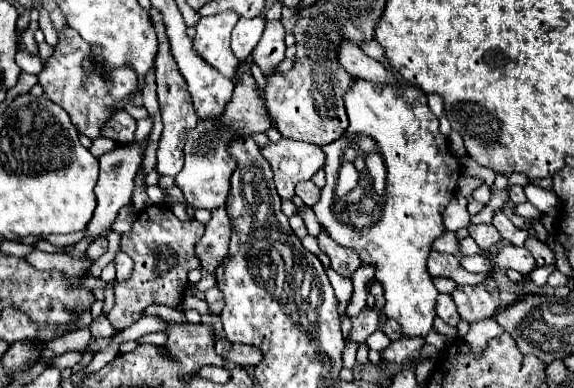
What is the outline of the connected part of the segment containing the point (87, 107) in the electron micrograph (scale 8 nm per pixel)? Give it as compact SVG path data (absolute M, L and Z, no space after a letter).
M69 26L59 30L59 44L55 46L53 56L49 58L49 64L39 72L39 84L45 88L45 96L51 98L55 104L63 106L71 114L71 122L79 130L79 134L85 134L89 138L99 138L99 130L107 122L107 118L113 114L113 104L117 100L129 100L129 94L137 88L137 76L131 70L119 68L111 72L111 78L103 78L101 70L95 66L89 76L83 72L83 58L91 58L89 44Z

